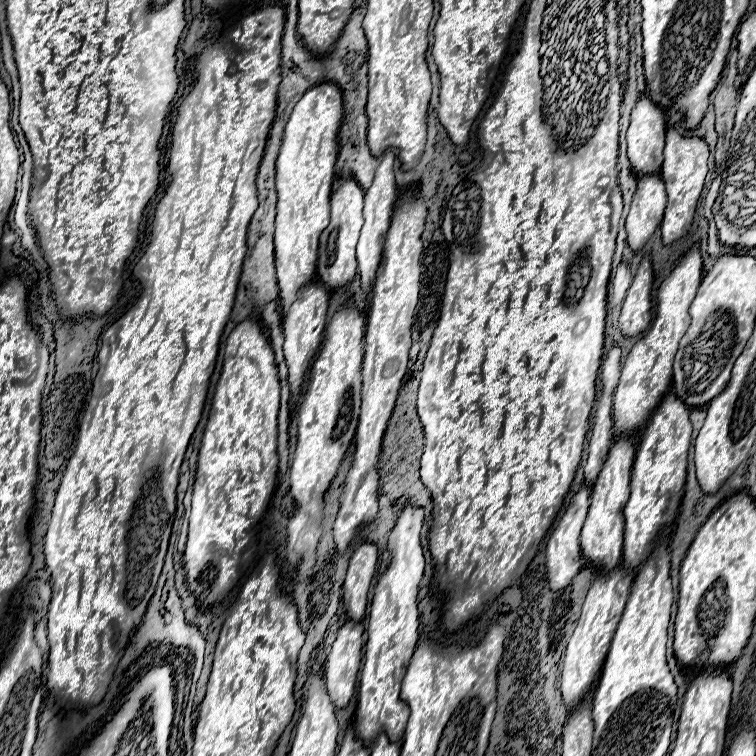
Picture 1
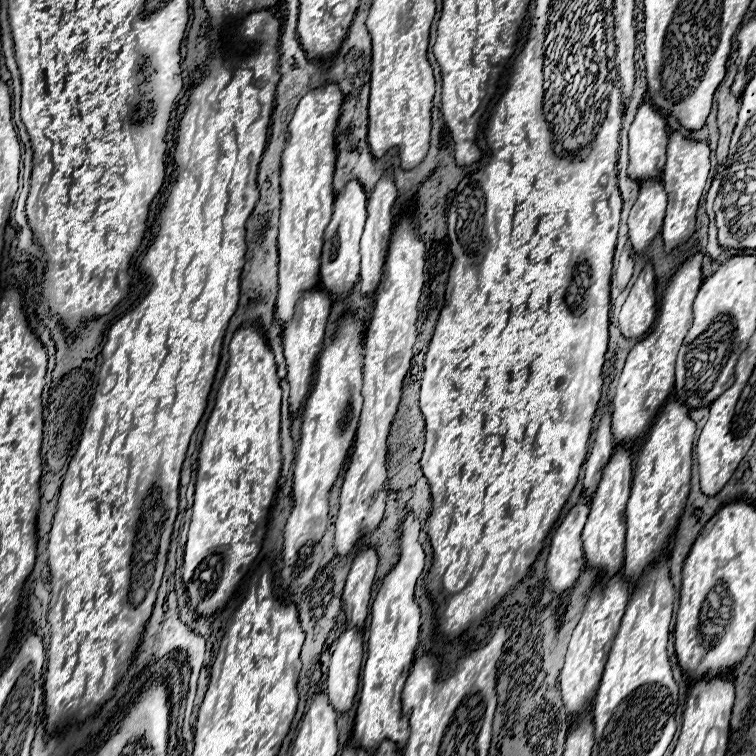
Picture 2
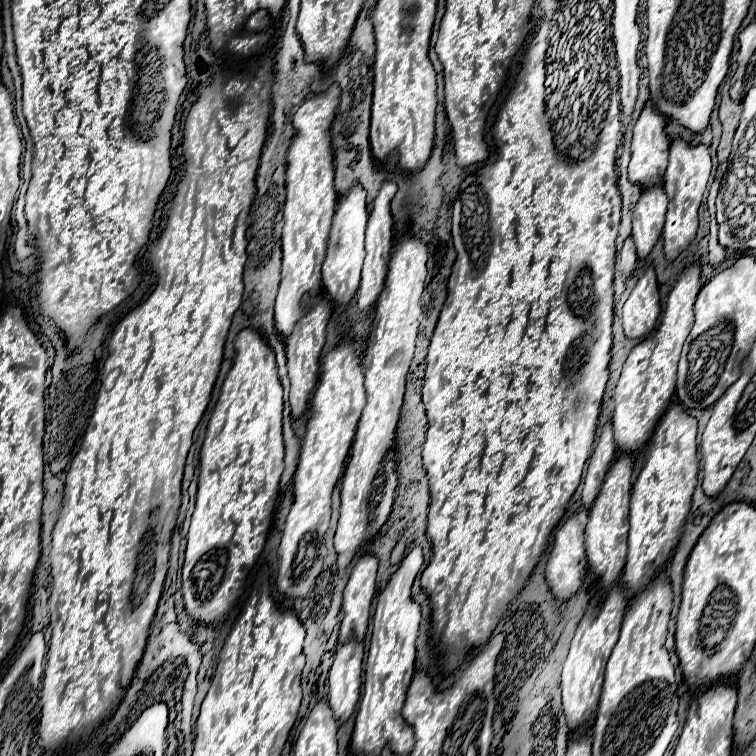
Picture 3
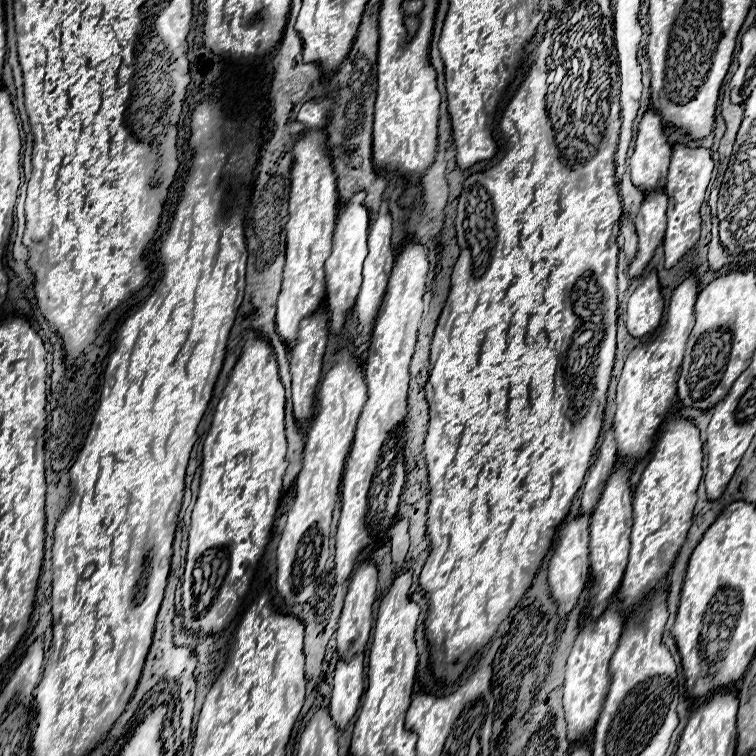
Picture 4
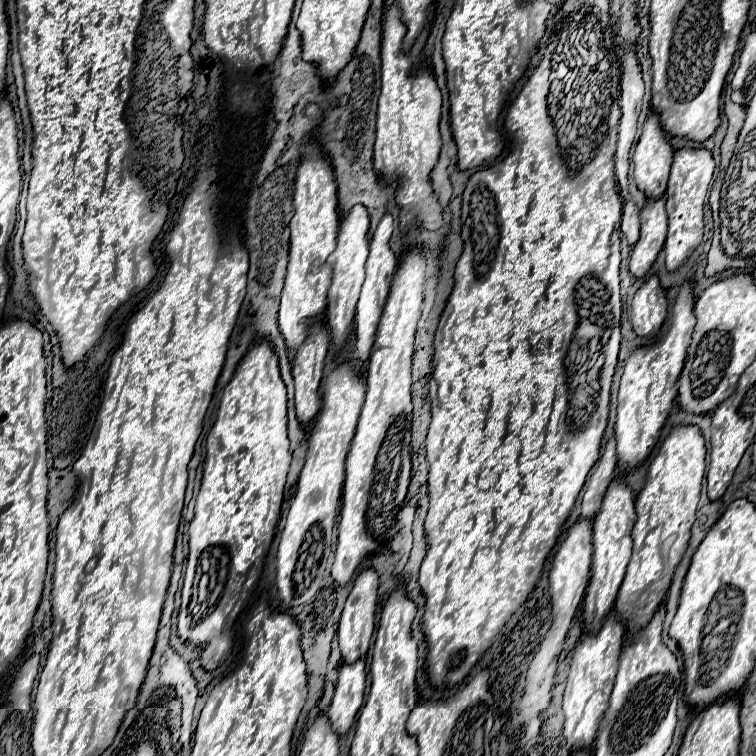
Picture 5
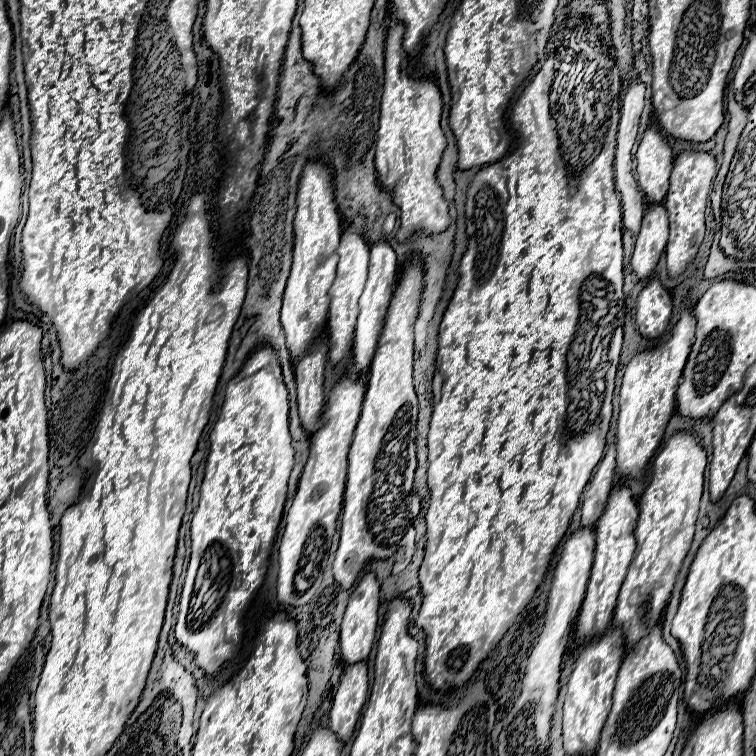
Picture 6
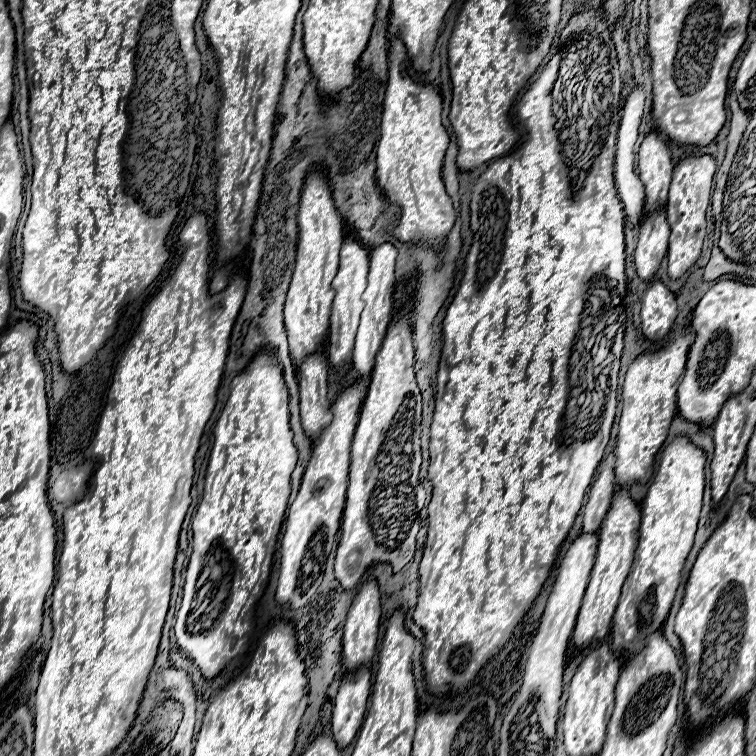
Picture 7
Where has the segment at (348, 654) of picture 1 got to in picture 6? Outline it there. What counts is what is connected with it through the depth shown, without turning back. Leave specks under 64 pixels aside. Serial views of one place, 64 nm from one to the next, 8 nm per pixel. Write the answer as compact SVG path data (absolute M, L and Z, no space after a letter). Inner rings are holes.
M366 662L346 666L340 676L340 686L330 708L330 728L342 742L346 742L352 736L366 696L368 696Z

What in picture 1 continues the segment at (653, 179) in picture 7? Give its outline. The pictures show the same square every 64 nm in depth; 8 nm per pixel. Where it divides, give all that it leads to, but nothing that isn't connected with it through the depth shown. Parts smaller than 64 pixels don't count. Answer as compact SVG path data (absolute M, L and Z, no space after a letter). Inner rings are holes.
M644 94L638 98L630 114L630 128L626 134L628 160L638 176L658 174L662 164L666 136L666 120L662 110Z

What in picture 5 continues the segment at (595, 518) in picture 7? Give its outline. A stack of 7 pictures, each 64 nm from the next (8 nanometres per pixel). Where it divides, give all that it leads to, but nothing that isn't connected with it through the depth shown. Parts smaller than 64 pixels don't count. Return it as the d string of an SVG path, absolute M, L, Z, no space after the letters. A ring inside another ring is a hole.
M610 438L604 446L604 454L596 462L596 468L592 470L586 482L586 492L582 498L582 518L592 518L600 510L600 500L604 498L604 492L612 482L614 468L616 468L616 440Z

